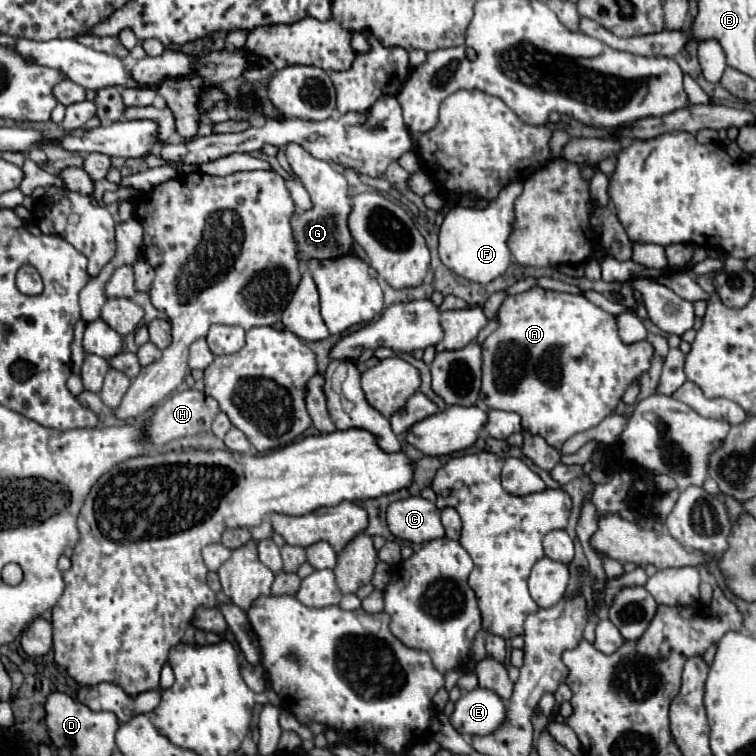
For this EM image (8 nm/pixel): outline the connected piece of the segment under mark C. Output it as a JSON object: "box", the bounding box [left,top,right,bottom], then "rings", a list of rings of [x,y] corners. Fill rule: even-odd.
{"box":[388,497,444,543],"rings":[[[406,497],[388,505],[390,531],[410,543],[426,543],[444,537],[440,509],[422,497]]]}

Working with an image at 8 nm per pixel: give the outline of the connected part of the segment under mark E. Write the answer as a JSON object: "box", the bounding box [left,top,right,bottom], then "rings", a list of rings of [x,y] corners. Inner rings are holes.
{"box":[450,687,506,735],"rings":[[[476,687],[456,701],[450,721],[460,735],[488,735],[504,723],[504,711],[506,705],[496,693]]]}

